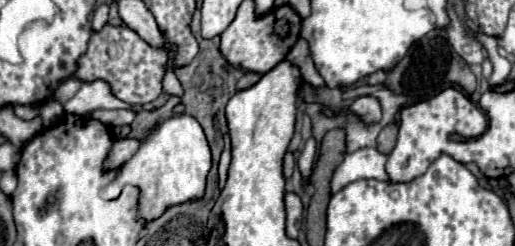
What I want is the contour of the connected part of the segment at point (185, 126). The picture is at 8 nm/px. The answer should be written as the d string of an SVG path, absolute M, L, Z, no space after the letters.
M179 114L179 116L171 116L171 118L163 120L163 122L159 122L155 128L149 130L149 136L145 140L141 140L139 150L131 156L131 160L127 160L121 166L117 176L103 188L101 196L105 200L115 200L115 198L119 198L125 184L137 186L139 192L141 192L141 196L139 196L139 218L143 222L153 222L159 216L163 216L163 212L167 208L171 208L171 206L185 204L185 202L195 202L195 200L203 198L209 170L211 170L211 150L209 150L207 138L203 134L203 128L199 126L199 122L193 116Z

